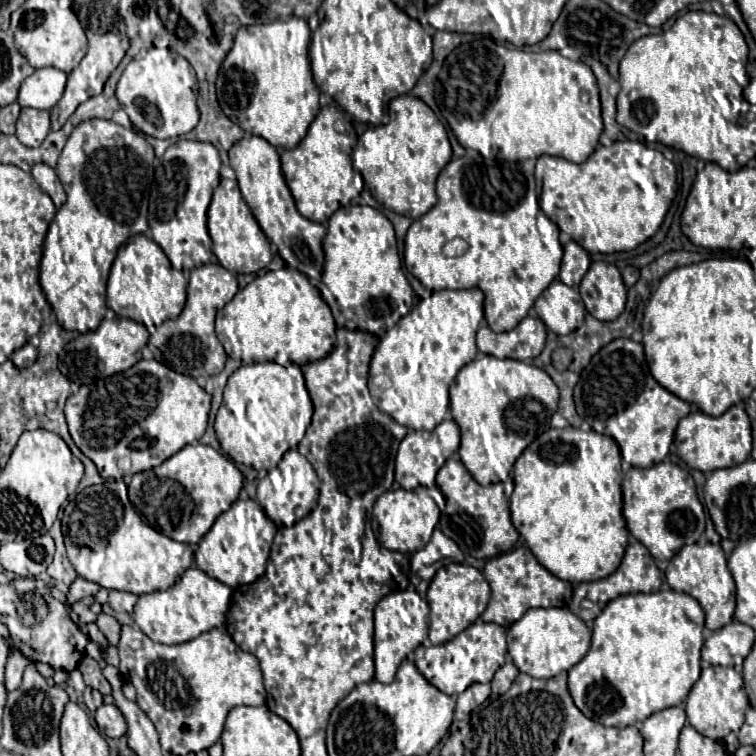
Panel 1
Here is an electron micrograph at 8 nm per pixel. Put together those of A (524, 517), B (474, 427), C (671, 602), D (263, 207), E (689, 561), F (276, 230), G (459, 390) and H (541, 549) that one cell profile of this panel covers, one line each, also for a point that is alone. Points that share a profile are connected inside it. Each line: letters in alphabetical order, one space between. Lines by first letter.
A H
B G
C
D F
E

